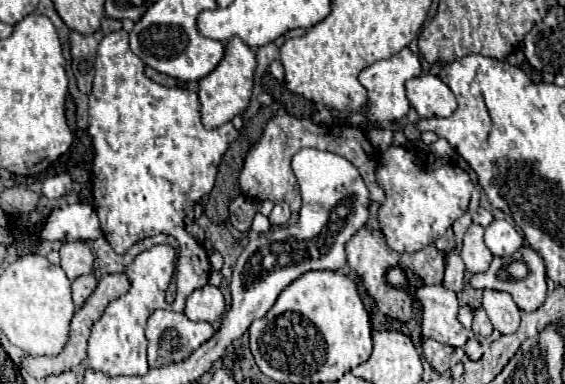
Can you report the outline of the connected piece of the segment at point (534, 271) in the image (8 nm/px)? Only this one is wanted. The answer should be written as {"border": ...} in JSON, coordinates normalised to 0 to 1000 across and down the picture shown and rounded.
{"border":[[[922,641],[908,667],[901,672],[873,672],[869,693],[862,708],[855,714],[837,714],[830,729],[830,745],[841,755],[883,755],[883,760],[897,760],[904,766],[904,776],[912,781],[912,792],[929,807],[929,813],[943,813],[954,797],[961,797],[965,776],[968,776],[968,714],[965,714],[965,682],[936,646],[936,641]]]}

